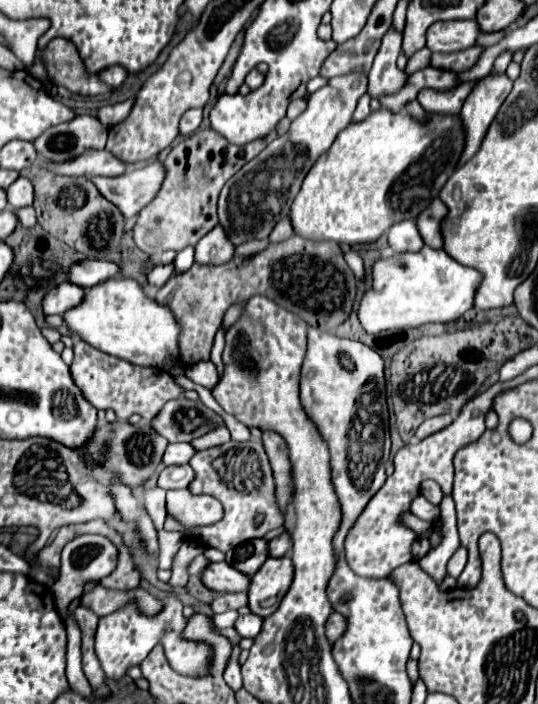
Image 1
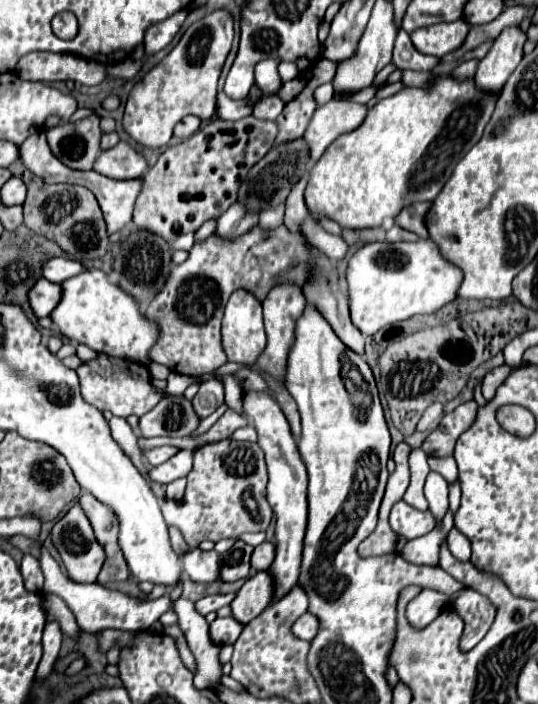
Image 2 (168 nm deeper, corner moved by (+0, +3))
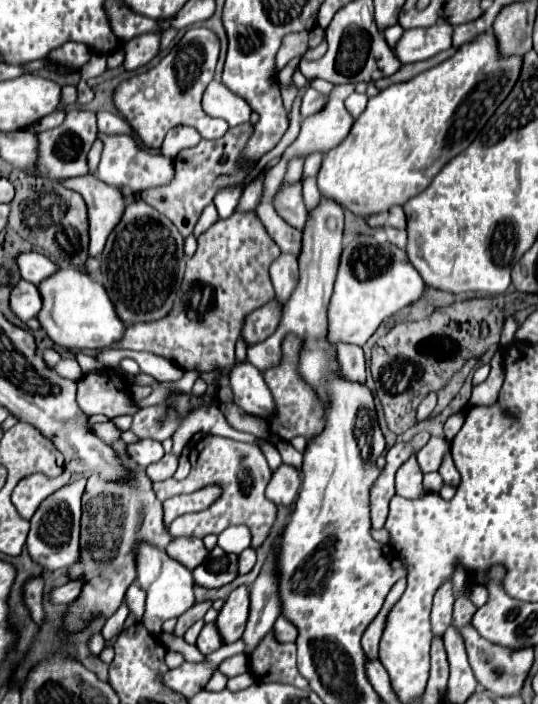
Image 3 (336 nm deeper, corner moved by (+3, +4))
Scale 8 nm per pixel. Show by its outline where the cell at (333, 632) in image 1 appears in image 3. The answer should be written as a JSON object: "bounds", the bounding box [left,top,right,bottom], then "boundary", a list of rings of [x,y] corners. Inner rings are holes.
{"bounds":[274,616,298,642],"boundary":[[[280,616],[274,624],[274,634],[276,634],[276,640],[280,642],[294,642],[298,632],[296,632],[296,626],[290,622],[290,620],[284,620],[284,616]]]}

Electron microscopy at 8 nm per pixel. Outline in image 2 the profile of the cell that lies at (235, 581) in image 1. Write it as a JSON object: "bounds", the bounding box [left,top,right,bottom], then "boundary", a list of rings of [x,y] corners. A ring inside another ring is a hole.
{"bounds":[183,547,219,583],"boundary":[[[199,547],[183,555],[183,571],[197,583],[217,581],[219,557],[217,551],[201,551]]]}

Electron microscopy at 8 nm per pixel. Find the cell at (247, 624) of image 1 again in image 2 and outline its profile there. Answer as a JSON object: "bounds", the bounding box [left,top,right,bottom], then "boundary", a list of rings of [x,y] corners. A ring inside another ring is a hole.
{"bounds":[209,617,243,645],"boundary":[[[225,617],[225,619],[215,619],[209,625],[209,637],[213,643],[217,645],[231,645],[235,641],[235,637],[239,637],[239,629],[243,629],[243,625],[239,625],[233,617]]]}

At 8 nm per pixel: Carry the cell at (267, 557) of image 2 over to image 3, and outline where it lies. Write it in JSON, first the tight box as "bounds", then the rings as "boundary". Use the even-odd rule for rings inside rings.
{"bounds":[238,548,256,574],"boundary":[[[246,548],[246,550],[240,554],[238,572],[240,572],[240,574],[246,574],[246,572],[252,570],[254,564],[256,564],[256,550],[254,550],[254,548]]]}

